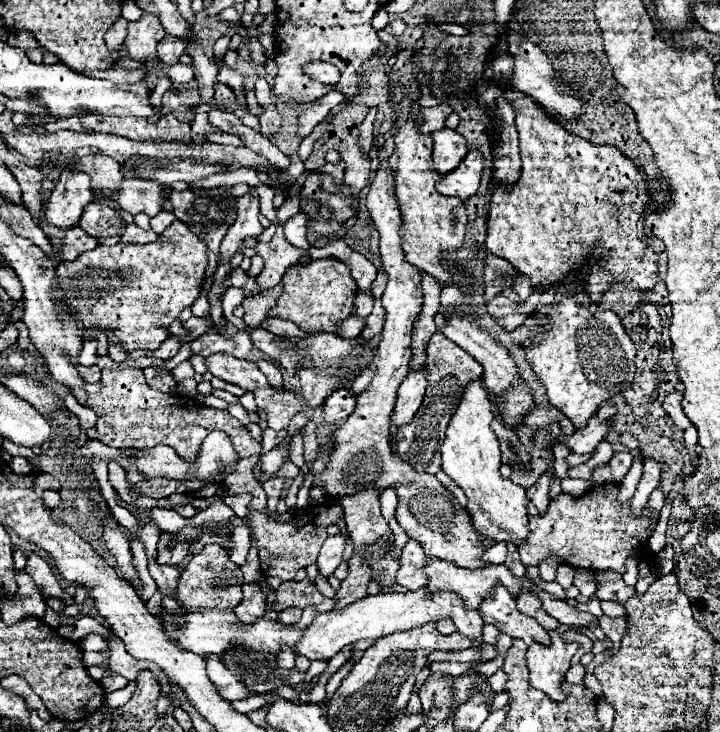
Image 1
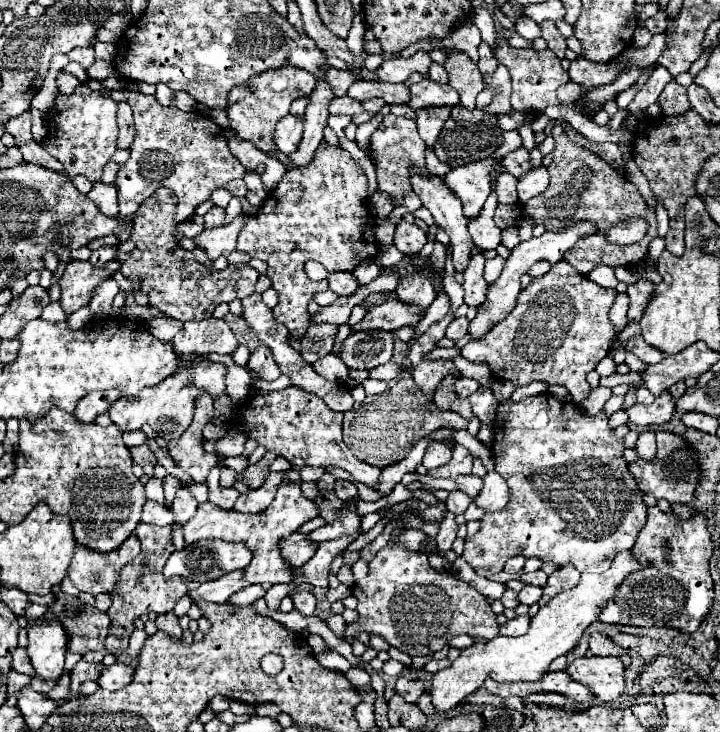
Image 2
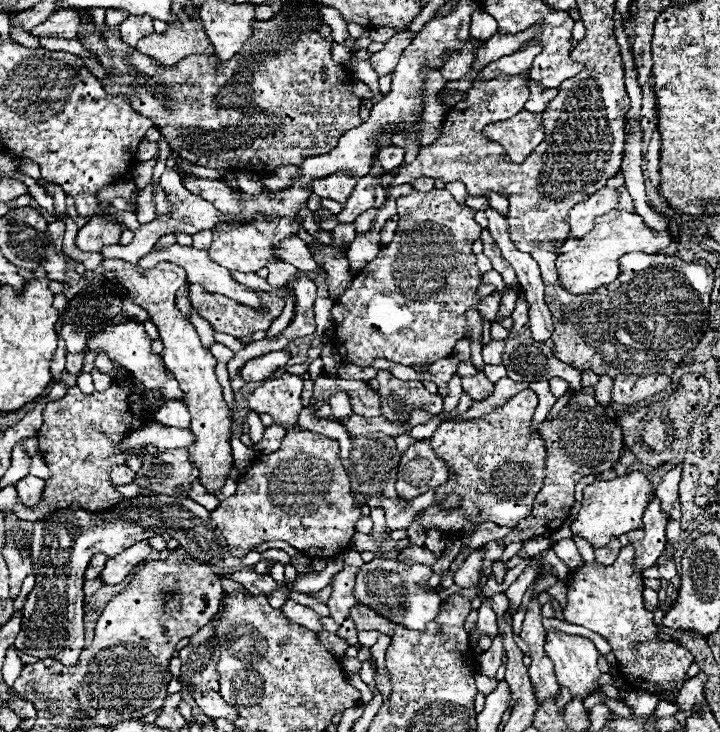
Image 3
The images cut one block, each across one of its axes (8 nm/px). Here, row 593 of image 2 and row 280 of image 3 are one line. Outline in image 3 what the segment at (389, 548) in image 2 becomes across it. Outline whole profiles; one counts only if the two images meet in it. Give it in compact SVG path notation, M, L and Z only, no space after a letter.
M432 188L430 192L418 192L418 190L412 190L410 194L406 196L400 196L398 198L398 228L394 232L394 238L390 244L384 244L378 252L378 256L374 260L370 260L362 270L360 274L352 280L350 288L336 300L334 308L332 308L332 318L334 318L334 328L336 328L336 340L340 344L338 354L344 358L344 362L350 362L350 364L356 364L356 366L370 366L376 358L388 358L396 364L404 364L404 366L412 366L412 364L432 364L436 360L442 360L442 358L448 358L452 356L452 350L454 350L454 344L462 338L468 336L468 328L466 328L466 310L470 308L476 308L484 320L494 320L498 316L498 308L500 308L500 292L496 292L496 300L478 300L476 298L476 288L480 286L480 272L476 268L476 256L472 252L472 242L478 240L480 236L480 226L476 224L474 220L474 210L464 206L464 204L458 204L452 194L446 190L446 188Z

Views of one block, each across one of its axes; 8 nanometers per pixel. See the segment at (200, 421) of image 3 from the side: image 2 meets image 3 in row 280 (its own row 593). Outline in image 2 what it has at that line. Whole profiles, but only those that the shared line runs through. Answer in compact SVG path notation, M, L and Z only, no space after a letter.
M138 524L134 534L142 544L142 552L128 566L124 566L124 570L120 572L120 582L112 590L112 606L108 608L108 616L112 618L112 626L110 626L110 634L106 638L106 648L110 652L124 650L128 646L128 638L134 630L134 622L142 614L148 614L148 612L166 614L166 612L174 610L174 604L188 592L182 578L176 576L176 578L166 580L162 576L162 568L164 568L166 560L170 558L170 554L174 552L172 528L170 526L160 528L160 526L152 526L152 524Z

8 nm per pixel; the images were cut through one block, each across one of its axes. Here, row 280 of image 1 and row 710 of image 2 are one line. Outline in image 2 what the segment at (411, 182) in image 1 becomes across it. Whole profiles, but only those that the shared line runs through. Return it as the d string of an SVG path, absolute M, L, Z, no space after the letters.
M620 552L612 566L602 574L582 574L582 580L578 586L560 592L554 596L546 606L540 608L540 612L532 618L530 628L524 636L518 638L504 638L496 636L494 640L486 644L472 644L470 648L464 648L460 658L454 660L450 668L444 668L434 674L432 680L432 704L438 712L446 712L454 706L458 706L468 694L478 690L486 678L492 678L496 682L518 682L518 680L540 680L550 662L566 652L570 652L582 632L598 618L600 604L604 604L612 594L616 592L616 586L634 570L638 570L640 564L636 558L632 558L632 552Z

